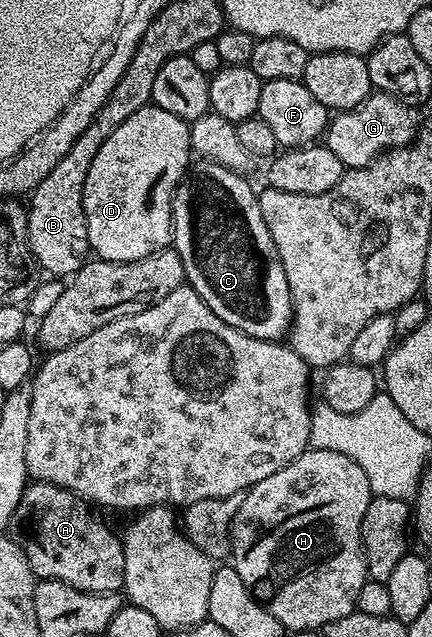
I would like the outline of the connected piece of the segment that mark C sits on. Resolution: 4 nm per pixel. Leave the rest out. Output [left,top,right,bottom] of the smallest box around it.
[171,160,292,342]

